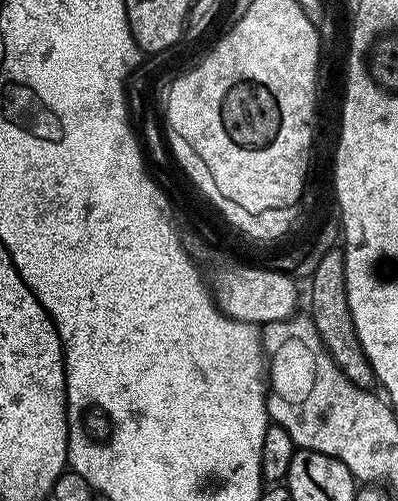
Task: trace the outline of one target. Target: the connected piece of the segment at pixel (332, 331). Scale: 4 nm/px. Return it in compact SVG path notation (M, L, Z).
M334 246L326 253L310 278L312 285L312 311L310 318L322 345L328 350L328 355L334 365L354 385L372 389L376 387L376 374L358 341L358 333L354 329L354 321L350 313L350 305L346 301L346 269L344 268L344 253L339 246Z

